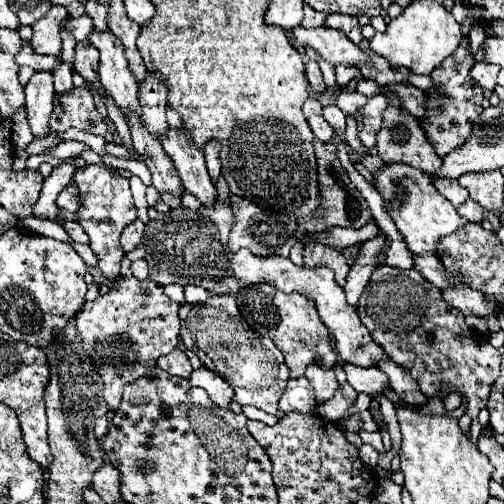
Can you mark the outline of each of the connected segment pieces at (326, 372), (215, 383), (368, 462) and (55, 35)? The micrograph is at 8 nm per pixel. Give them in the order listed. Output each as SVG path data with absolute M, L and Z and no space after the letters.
M316 363L306 367L306 377L308 377L308 381L312 383L312 387L316 391L316 399L318 401L330 399L334 395L336 387L338 387L334 369L324 369L324 367L318 367Z
M194 369L192 375L190 375L190 383L194 387L202 387L208 391L210 399L218 405L218 407L228 407L228 403L232 401L234 397L234 391L232 387L220 377L216 375L214 371L208 371L208 369Z
M363 444L359 451L366 466L374 468L378 464L379 453L372 446Z
M54 5L42 19L38 19L32 25L32 39L30 45L40 55L60 55L62 41L60 41L60 21L64 21L68 15L66 7Z

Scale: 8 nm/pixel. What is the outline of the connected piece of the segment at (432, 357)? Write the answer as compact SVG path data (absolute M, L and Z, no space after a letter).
M388 265L376 267L356 309L358 309L362 323L370 331L372 339L388 353L388 357L394 363L404 367L418 381L422 393L426 397L446 397L452 389L458 389L460 395L466 397L466 401L468 401L466 413L470 417L476 417L480 413L480 409L486 407L490 389L492 389L494 381L498 379L500 351L494 349L480 335L472 333L472 329L464 323L462 311L450 307L442 299L442 291L438 287L430 285L426 279L422 279L422 275L416 269L404 271L404 269L396 269L396 267L388 267Z

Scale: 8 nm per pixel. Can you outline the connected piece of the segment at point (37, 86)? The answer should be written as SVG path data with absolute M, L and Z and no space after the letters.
M36 71L26 85L26 111L34 137L44 137L50 133L48 119L52 113L52 99L54 99L52 73Z

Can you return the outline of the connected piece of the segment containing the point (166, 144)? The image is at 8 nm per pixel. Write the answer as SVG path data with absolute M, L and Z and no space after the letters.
M182 127L168 129L160 137L160 143L164 151L172 157L186 191L196 195L204 205L212 205L216 199L216 187L208 177L204 153L198 147L194 147L194 143L190 143L190 135L186 135Z

